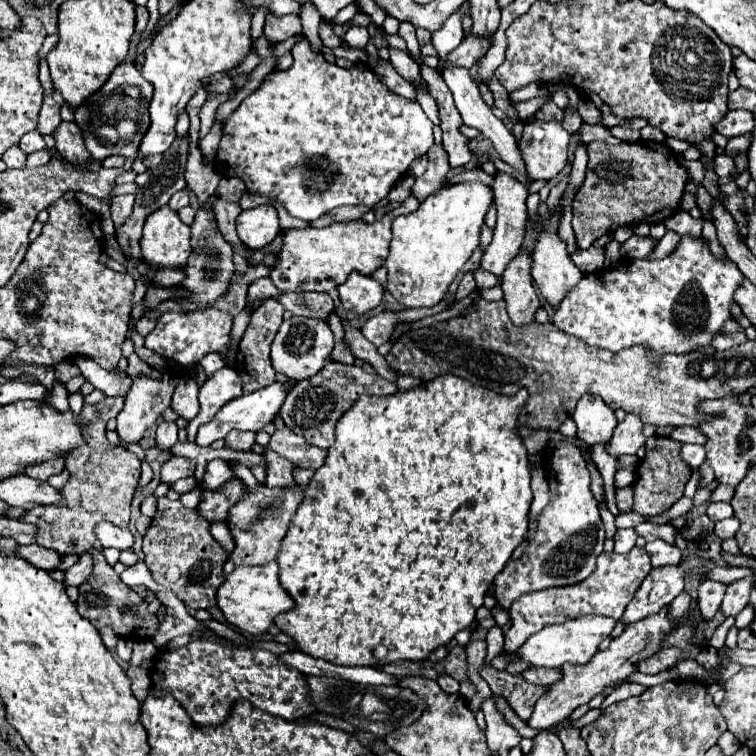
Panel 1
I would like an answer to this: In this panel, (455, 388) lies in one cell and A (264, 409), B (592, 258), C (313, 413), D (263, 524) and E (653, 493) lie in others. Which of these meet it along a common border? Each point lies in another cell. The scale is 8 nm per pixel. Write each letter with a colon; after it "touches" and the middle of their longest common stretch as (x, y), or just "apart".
A: apart
B: apart
C: touches (349, 409)
D: touches (289, 524)
E: apart

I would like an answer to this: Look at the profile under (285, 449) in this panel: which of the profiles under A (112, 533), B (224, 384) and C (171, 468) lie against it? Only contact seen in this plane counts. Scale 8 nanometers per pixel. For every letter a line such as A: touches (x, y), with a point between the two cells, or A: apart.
A: apart
B: apart
C: apart

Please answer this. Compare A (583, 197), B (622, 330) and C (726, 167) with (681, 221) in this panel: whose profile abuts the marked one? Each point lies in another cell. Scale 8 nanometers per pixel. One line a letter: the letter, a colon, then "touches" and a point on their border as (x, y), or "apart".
A: touches (672, 215)
B: touches (691, 236)
C: apart

